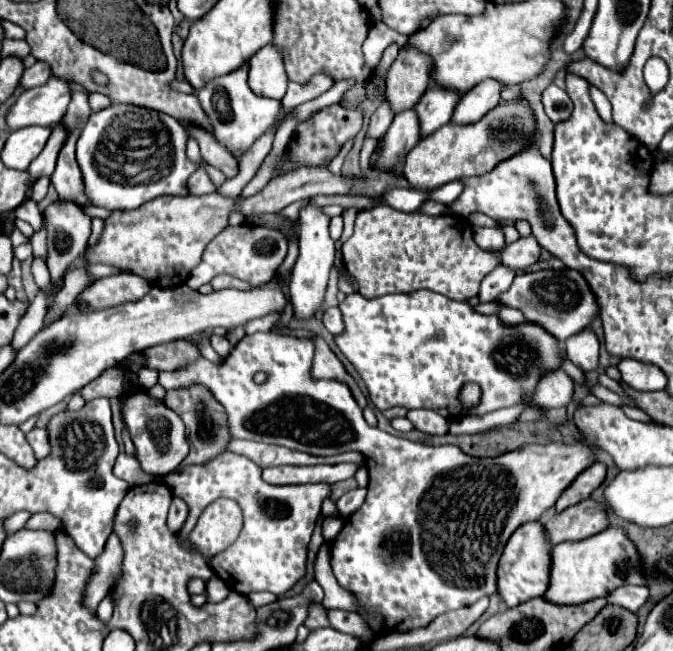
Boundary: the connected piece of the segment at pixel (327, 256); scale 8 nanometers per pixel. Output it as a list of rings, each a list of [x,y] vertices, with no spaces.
[[[306,206],[300,210],[300,242],[298,242],[300,254],[290,280],[290,296],[292,296],[296,320],[310,320],[324,304],[328,274],[334,262],[334,252],[336,252],[334,240],[328,234],[328,222],[330,218],[324,216],[318,206]]]

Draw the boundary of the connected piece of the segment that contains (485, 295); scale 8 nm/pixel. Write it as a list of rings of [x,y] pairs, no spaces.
[[[500,264],[498,268],[494,268],[494,270],[482,280],[482,284],[480,284],[480,292],[478,292],[480,302],[492,302],[492,300],[496,300],[500,294],[504,294],[504,292],[510,288],[514,276],[516,276],[516,274],[514,274],[512,270],[508,270],[508,268],[504,268],[502,264]]]

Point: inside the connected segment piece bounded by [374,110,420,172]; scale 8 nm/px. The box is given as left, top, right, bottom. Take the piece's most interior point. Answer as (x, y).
(404, 133)

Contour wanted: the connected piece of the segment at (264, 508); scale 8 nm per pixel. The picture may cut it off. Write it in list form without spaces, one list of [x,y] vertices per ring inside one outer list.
[[[224,452],[204,466],[186,466],[182,472],[170,474],[164,484],[174,496],[180,496],[188,504],[188,518],[178,532],[180,544],[186,548],[188,532],[196,526],[200,512],[218,498],[232,498],[244,512],[244,526],[238,540],[224,552],[216,554],[210,564],[220,580],[228,584],[230,590],[240,594],[250,594],[258,590],[268,590],[276,596],[290,590],[302,576],[306,564],[306,548],[310,540],[312,526],[320,514],[322,500],[330,496],[328,484],[296,484],[296,486],[274,486],[266,484],[262,478],[262,468],[250,458]]]

